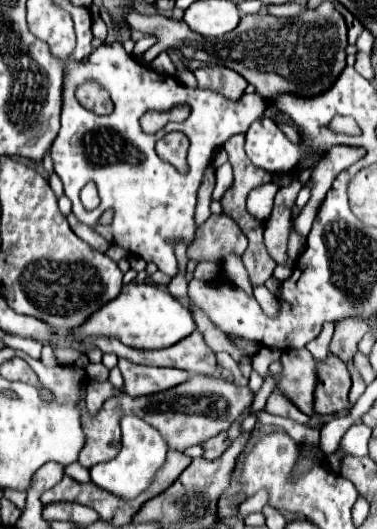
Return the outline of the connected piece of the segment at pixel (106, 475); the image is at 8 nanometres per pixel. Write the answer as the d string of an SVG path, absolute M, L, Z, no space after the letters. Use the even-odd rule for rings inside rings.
M133 415L121 417L121 445L123 445L121 453L115 459L111 459L107 463L99 463L97 467L91 467L91 481L97 487L113 493L121 501L131 501L153 483L155 473L165 463L169 445L161 437L161 433L155 431L155 427L151 427L149 423L145 423L143 419L133 417Z

